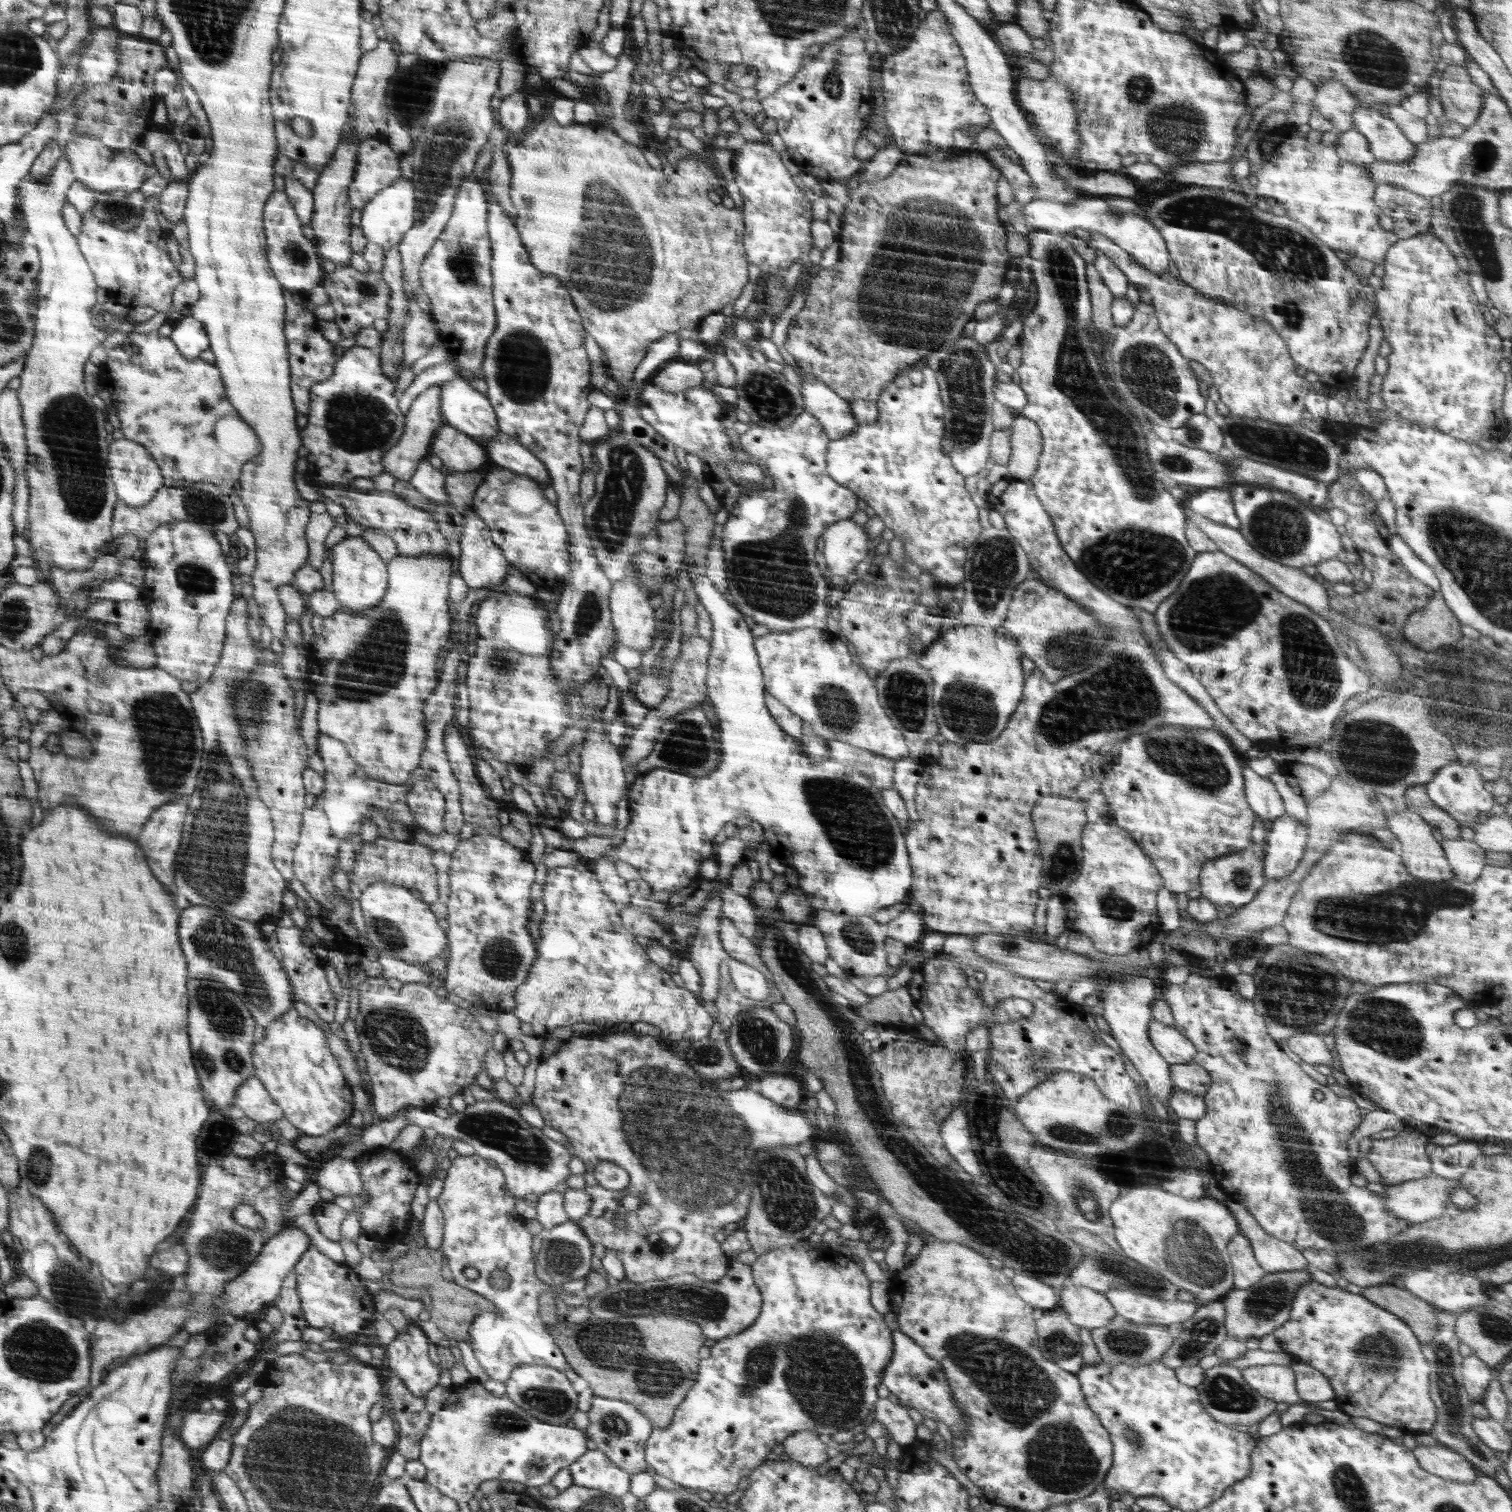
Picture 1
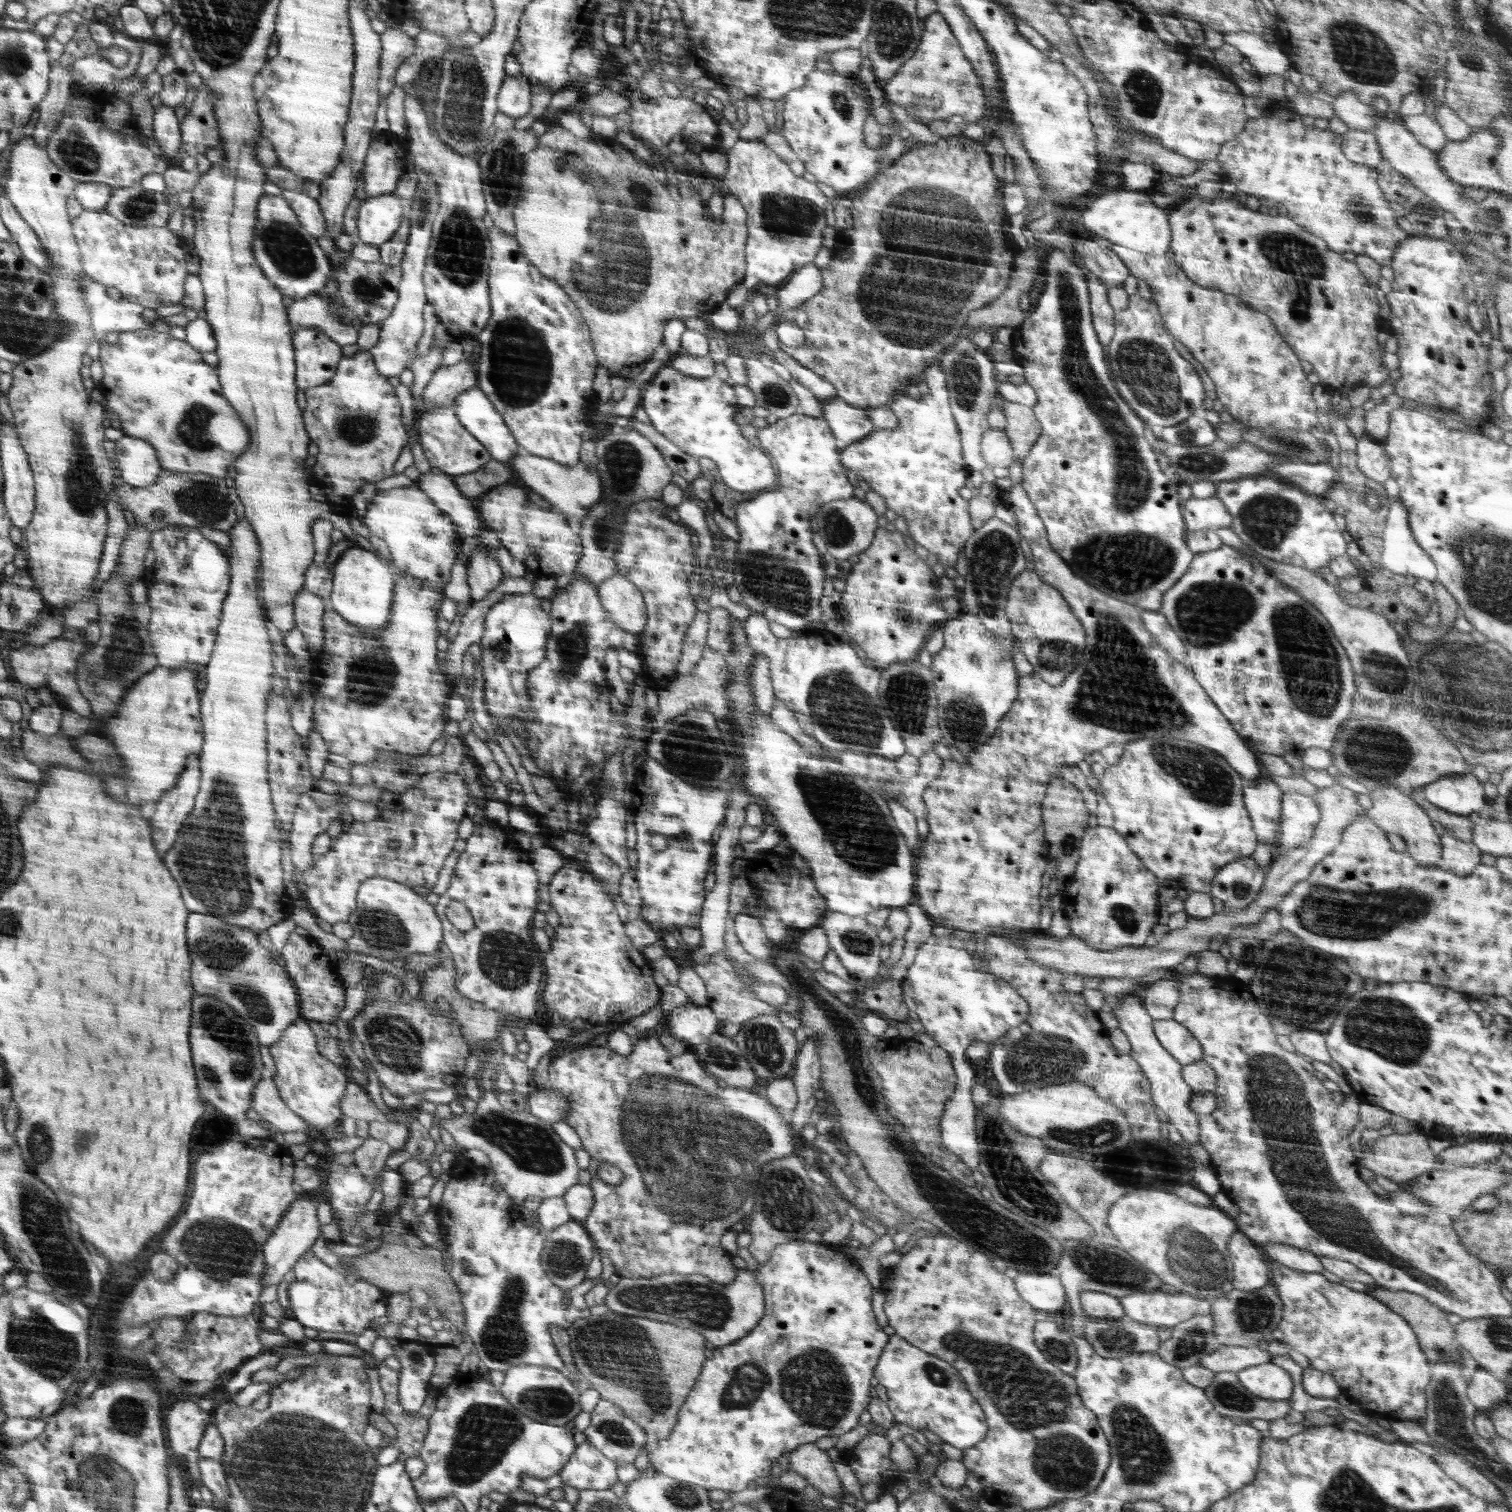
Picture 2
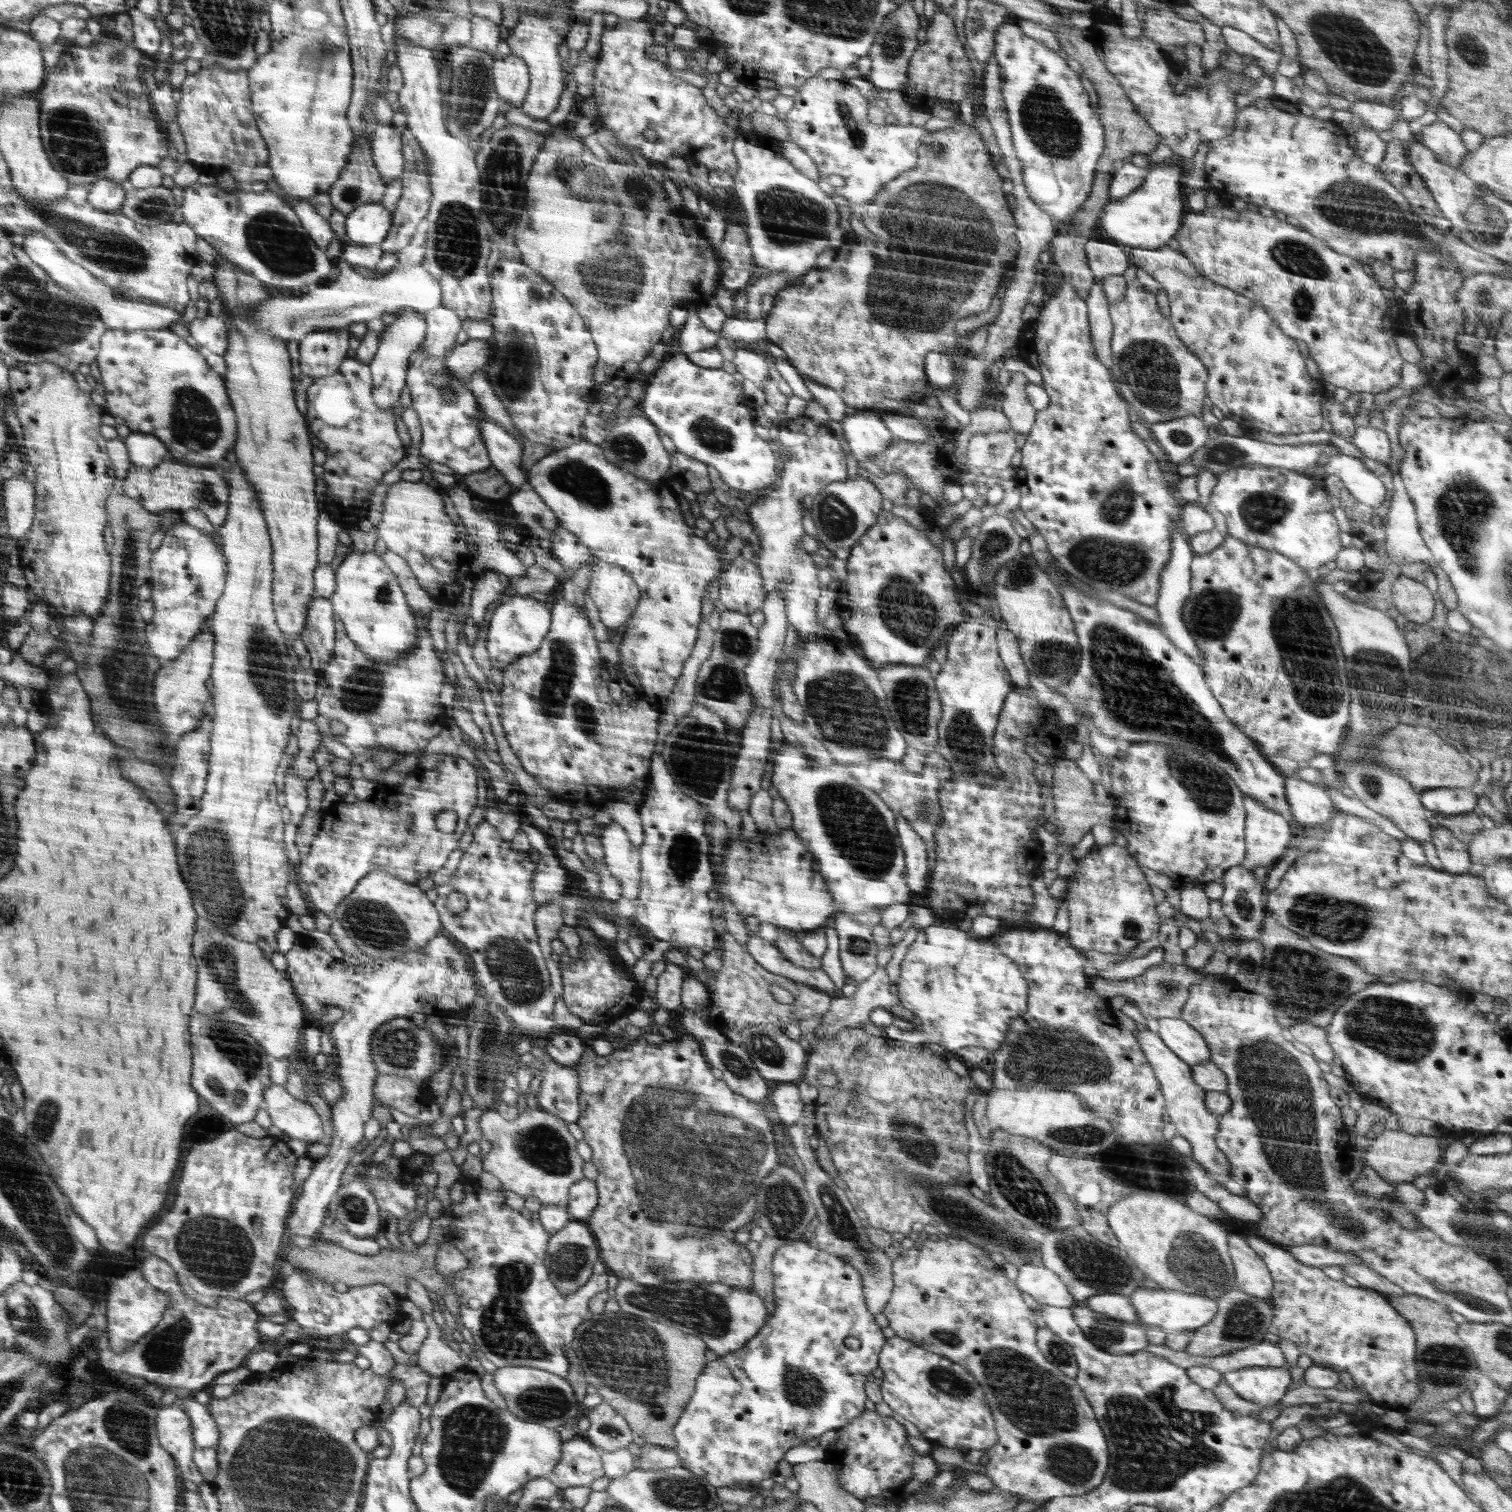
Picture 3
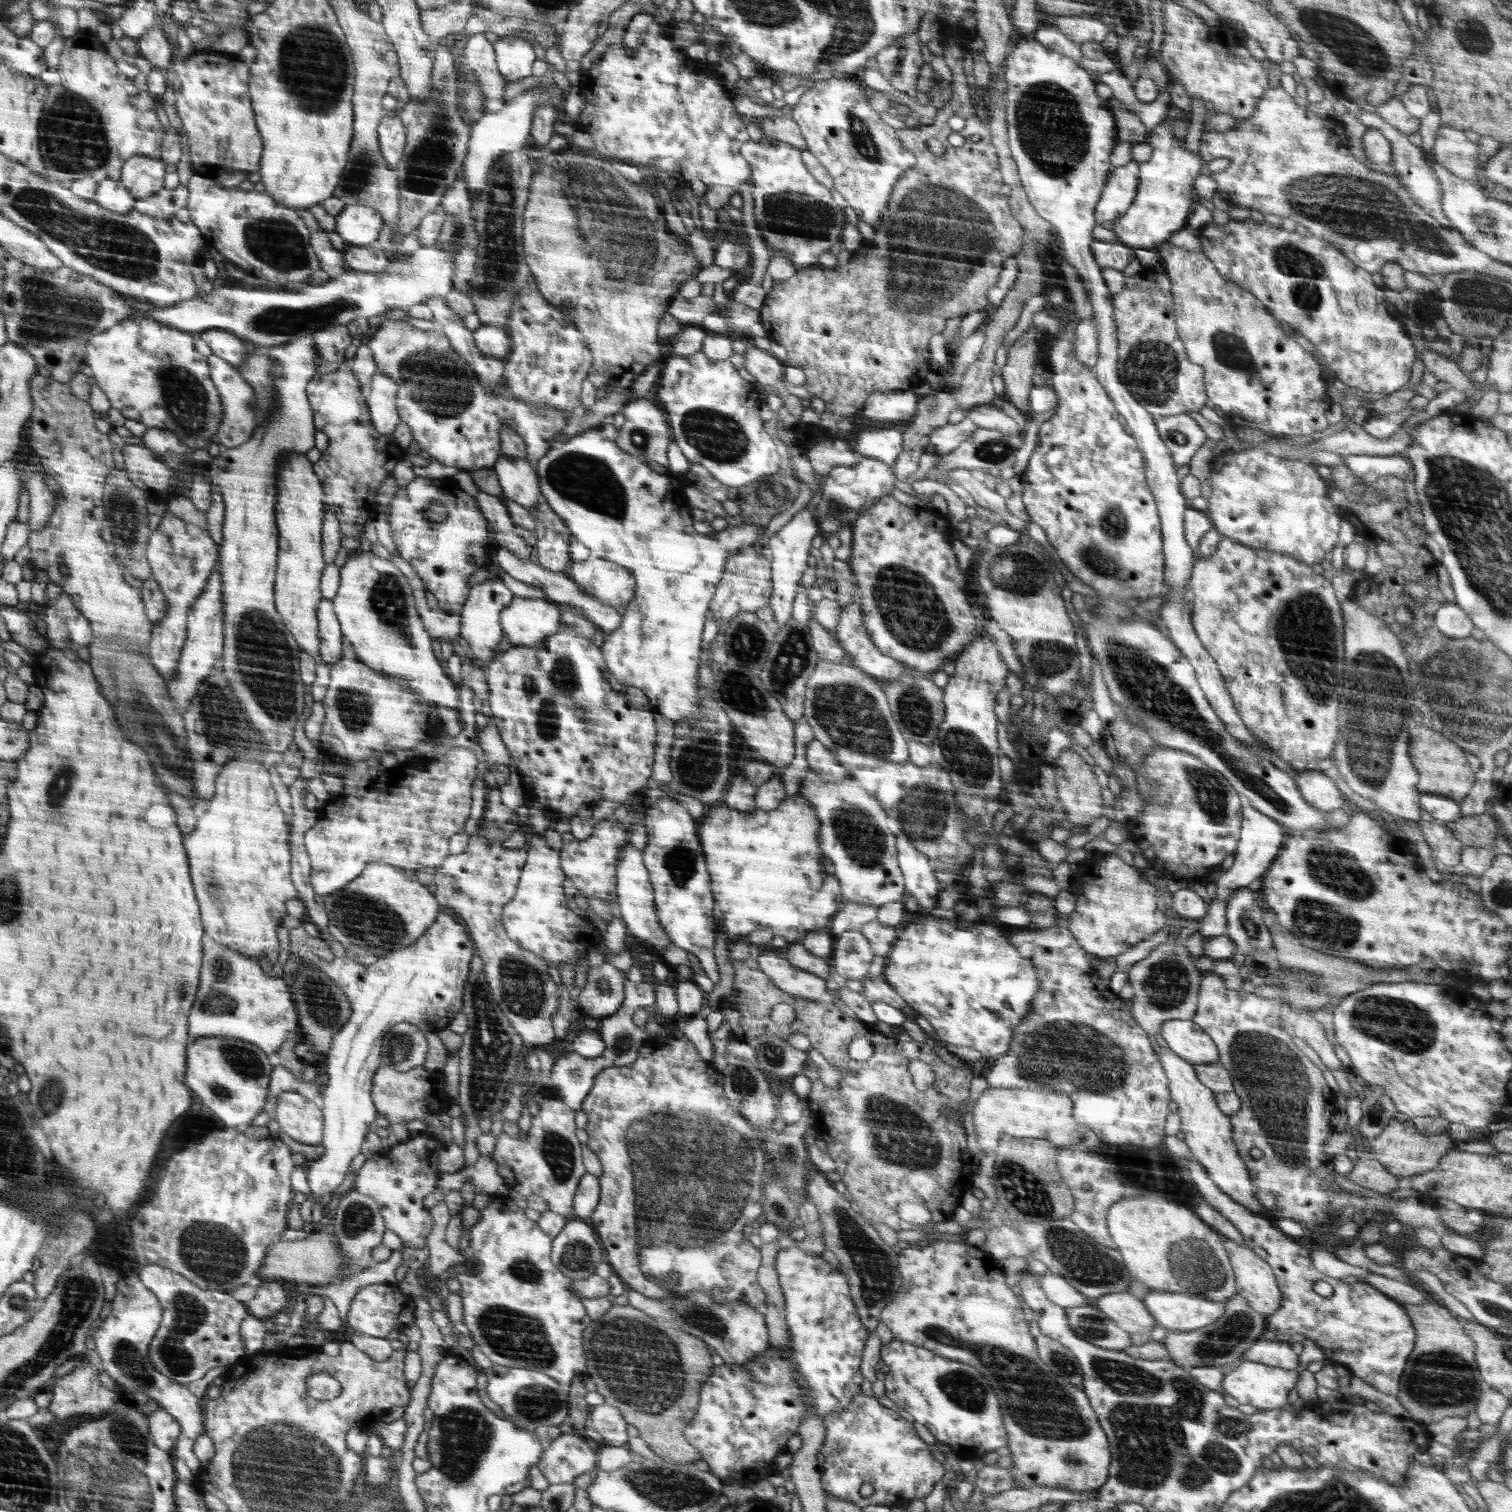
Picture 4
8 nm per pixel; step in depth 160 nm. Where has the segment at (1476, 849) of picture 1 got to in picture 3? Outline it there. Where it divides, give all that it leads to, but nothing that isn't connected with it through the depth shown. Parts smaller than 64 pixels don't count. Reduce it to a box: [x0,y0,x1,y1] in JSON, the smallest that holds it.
[1430,827,1471,874]

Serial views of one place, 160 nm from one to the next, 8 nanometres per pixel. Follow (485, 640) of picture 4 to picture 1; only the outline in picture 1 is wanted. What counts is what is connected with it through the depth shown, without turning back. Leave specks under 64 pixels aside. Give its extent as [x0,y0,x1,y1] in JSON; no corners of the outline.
[459,510,509,588]

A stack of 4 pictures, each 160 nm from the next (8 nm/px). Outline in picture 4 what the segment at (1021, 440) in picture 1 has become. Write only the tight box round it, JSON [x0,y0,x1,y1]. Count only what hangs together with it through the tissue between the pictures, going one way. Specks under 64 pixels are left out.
[1001,324,1046,419]

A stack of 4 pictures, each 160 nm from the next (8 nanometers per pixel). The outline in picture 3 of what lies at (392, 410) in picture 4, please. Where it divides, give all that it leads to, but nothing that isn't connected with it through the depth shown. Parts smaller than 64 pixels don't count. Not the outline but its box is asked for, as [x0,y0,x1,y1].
[368,309,427,410]

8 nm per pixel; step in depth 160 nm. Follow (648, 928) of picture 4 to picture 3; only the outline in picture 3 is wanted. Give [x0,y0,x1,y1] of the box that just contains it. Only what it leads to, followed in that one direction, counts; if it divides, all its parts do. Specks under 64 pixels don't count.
[597,821,641,901]

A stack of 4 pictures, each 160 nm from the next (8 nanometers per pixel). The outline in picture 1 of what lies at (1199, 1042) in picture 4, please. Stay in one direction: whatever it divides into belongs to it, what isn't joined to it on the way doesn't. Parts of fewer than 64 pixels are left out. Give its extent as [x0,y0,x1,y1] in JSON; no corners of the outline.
[1148,1021,1196,1065]

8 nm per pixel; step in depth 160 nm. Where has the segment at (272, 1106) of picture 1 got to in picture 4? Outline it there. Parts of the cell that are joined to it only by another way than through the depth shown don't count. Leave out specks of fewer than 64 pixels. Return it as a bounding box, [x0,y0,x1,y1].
[272,1091,322,1144]

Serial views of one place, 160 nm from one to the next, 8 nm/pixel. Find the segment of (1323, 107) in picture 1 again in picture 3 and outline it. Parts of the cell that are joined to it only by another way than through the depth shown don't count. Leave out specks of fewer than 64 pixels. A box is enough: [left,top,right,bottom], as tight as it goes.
[1349,101,1401,133]

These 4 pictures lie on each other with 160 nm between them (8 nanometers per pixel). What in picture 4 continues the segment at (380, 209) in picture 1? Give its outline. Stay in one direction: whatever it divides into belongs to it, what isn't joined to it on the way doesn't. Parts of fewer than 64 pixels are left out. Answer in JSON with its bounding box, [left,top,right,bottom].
[336,206,384,246]

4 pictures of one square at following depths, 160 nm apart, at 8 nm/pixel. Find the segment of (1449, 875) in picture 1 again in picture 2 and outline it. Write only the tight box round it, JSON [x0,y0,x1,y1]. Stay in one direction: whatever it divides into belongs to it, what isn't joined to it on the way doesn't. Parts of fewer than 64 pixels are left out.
[1365,786,1442,866]

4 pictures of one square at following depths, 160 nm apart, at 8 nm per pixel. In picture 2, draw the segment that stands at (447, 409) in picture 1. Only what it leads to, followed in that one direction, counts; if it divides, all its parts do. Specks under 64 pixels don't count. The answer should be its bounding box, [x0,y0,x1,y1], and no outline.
[453,387,521,463]

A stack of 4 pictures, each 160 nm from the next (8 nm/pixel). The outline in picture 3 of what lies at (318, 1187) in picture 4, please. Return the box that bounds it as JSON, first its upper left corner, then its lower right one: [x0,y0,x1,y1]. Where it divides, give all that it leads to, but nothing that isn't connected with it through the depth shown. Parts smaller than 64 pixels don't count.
[285,934,476,1243]

